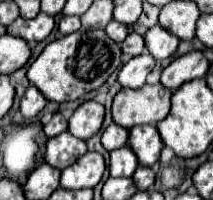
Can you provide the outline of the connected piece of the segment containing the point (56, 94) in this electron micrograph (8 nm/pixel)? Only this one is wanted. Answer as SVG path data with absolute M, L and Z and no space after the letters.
M79 29L71 35L51 41L43 53L27 69L31 85L35 85L49 101L75 101L81 95L99 89L113 71L121 65L119 45L107 37L105 31Z

